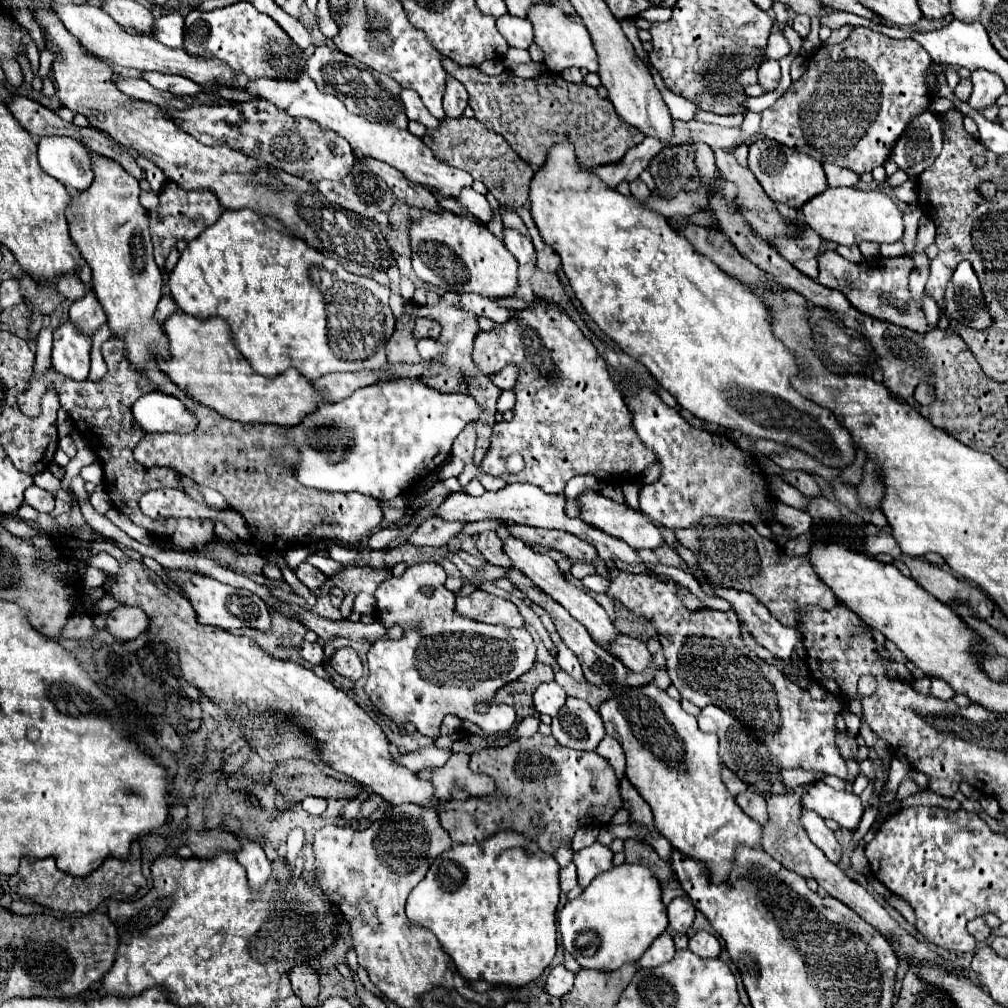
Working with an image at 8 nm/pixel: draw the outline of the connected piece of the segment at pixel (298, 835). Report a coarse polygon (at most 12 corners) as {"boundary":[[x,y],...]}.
{"boundary":[[298,827],[287,838],[285,857],[292,869],[304,844],[304,831]]}

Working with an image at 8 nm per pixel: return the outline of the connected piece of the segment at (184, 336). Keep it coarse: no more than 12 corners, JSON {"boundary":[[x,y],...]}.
{"boundary":[[177,311],[161,369],[241,423],[293,427],[329,393],[255,373],[223,319]]}

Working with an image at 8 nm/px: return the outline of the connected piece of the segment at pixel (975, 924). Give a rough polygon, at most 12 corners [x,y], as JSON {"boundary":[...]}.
{"boundary":[[981,917],[967,923],[967,931],[977,939],[989,937],[989,927]]}

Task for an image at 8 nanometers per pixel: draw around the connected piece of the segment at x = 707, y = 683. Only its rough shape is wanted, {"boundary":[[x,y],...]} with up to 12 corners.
{"boundary":[[611,571],[653,621],[683,699],[751,727],[779,767],[853,783],[837,697],[815,701],[743,645],[739,619]]}

